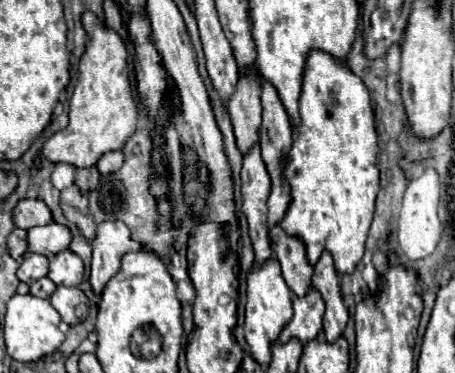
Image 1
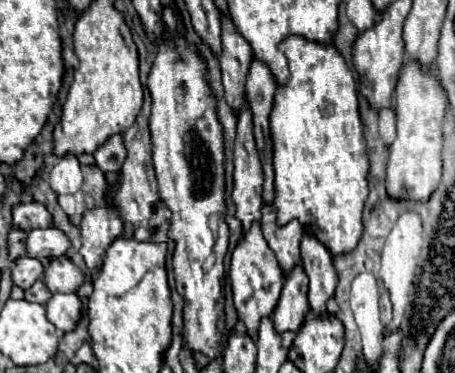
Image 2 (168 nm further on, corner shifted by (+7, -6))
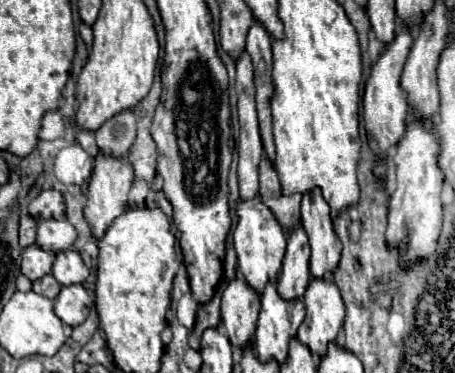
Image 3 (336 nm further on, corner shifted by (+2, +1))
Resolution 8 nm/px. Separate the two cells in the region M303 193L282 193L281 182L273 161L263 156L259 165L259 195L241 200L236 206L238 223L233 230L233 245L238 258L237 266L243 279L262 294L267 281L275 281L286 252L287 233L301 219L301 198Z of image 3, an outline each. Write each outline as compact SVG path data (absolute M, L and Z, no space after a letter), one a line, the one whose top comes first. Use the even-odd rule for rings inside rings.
M263 156L259 165L259 196L277 216L278 222L289 231L301 219L301 198L303 193L282 193L281 182L273 161Z
M259 195L248 200L240 199L236 206L236 214L238 223L233 230L233 245L238 258L237 266L243 279L261 295L267 281L274 282L278 277L283 253L286 252L288 232L280 225L274 212L262 203Z

